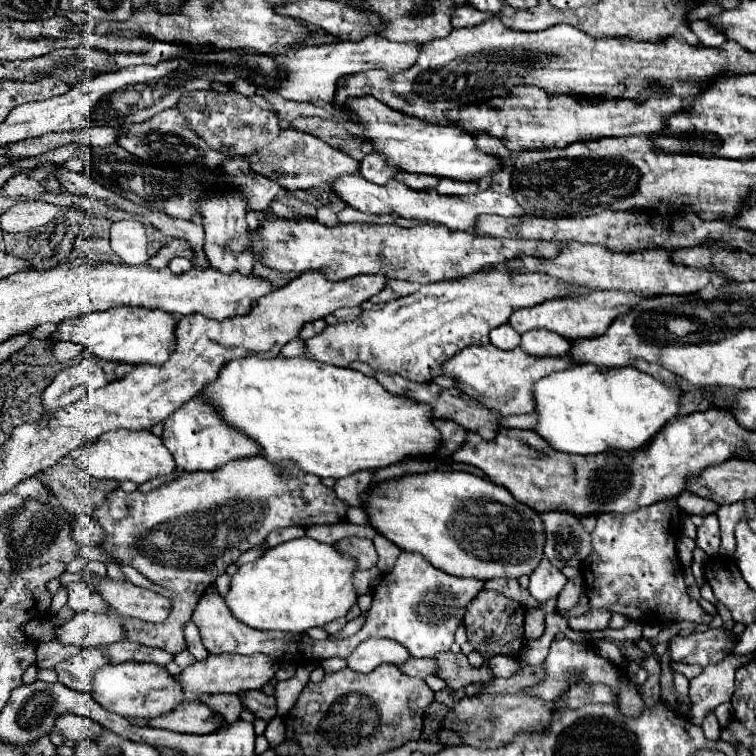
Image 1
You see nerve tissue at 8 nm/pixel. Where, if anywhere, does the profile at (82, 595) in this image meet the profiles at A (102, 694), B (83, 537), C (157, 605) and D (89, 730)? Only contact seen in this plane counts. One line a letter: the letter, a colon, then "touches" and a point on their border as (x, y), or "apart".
A: apart
B: apart
C: touches (96, 591)
D: apart

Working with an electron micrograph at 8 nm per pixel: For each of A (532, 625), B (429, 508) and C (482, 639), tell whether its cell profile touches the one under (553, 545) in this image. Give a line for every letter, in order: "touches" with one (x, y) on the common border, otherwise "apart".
A: apart
B: touches (544, 533)
C: apart

